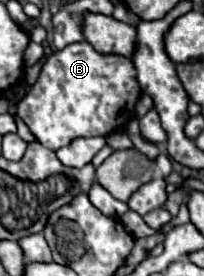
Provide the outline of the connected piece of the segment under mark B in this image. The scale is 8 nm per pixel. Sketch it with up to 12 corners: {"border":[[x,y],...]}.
{"border":[[52,53],[16,115],[58,151],[136,115],[130,57]]}

